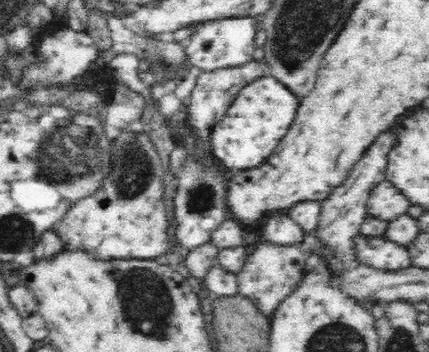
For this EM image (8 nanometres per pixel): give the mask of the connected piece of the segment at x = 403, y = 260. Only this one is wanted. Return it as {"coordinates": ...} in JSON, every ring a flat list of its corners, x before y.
{"coordinates":[[356,234,355,254,360,263,381,271,396,271,410,266,410,254,406,247,390,241,388,237,370,237]]}

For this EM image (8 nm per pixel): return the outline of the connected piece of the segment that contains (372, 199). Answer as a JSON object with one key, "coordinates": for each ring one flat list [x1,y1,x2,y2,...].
{"coordinates":[[381,181,369,192,367,212,382,220,394,220,408,212,411,201,391,181]]}

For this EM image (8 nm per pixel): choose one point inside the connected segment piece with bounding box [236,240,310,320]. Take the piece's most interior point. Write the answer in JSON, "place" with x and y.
{"place":[271,272]}

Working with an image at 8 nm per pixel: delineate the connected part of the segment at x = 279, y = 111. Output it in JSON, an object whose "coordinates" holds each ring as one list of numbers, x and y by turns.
{"coordinates":[[263,76,248,84,232,102,228,114,210,132,212,152,218,160,222,160,222,168,244,170,262,164,284,138,288,124,294,120,296,108,298,98,292,96,292,92,288,92,288,88,284,88,284,84,280,84,276,78]]}

